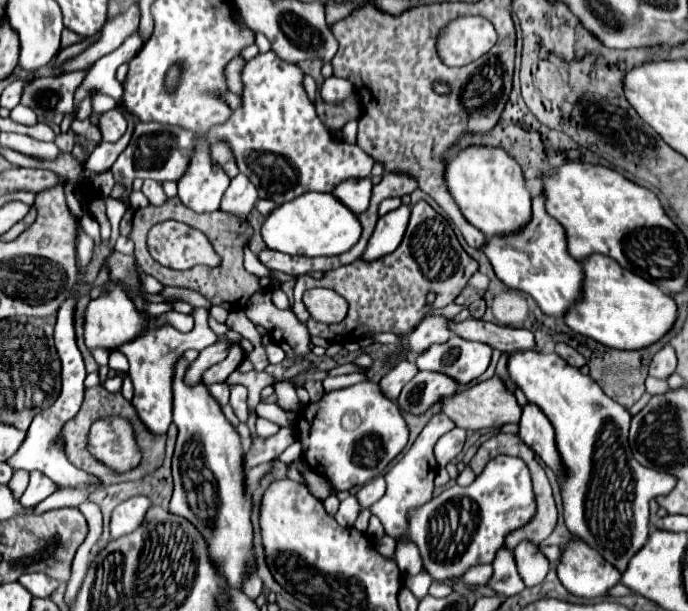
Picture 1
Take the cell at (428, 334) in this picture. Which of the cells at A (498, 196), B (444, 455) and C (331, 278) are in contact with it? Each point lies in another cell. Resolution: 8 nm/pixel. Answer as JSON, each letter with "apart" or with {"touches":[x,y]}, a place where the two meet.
{"A":"apart","B":"apart","C":{"touches":[414,328]}}

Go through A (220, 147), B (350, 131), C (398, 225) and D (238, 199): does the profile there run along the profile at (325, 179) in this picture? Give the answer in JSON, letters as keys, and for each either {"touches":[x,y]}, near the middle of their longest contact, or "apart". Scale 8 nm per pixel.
{"A":{"touches":[231,150]},"B":{"touches":[347,142]},"C":"apart","D":{"touches":[251,182]}}

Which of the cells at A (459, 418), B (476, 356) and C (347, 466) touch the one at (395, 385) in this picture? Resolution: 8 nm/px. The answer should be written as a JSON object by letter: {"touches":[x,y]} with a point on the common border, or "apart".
{"A":"apart","B":{"touches":[415,365]},"C":{"touches":[382,392]}}

